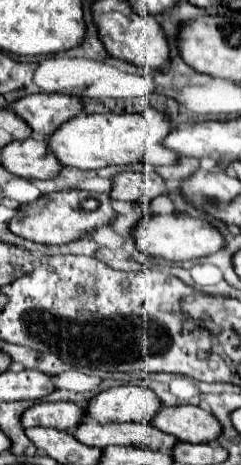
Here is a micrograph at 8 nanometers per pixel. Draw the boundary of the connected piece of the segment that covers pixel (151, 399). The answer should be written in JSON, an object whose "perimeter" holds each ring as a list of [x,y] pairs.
{"perimeter":[[[123,385],[99,393],[85,409],[87,415],[99,423],[153,423],[157,411],[161,409],[161,401],[149,387]]]}

